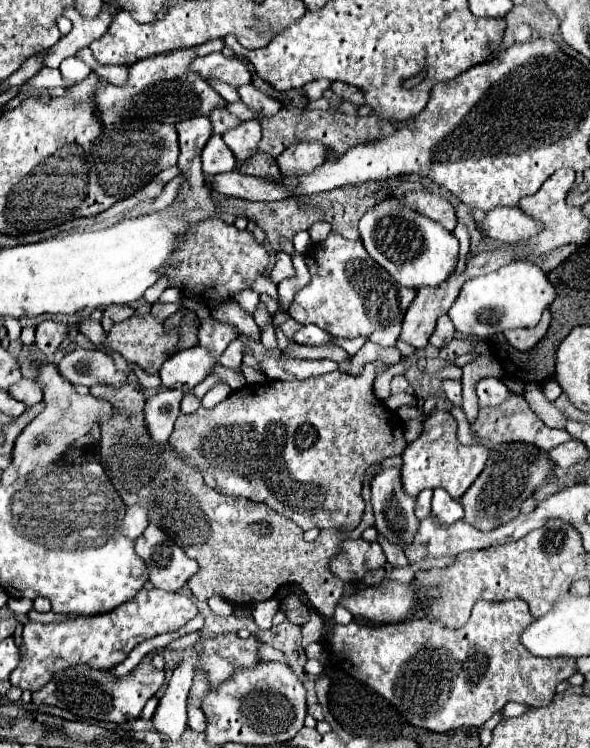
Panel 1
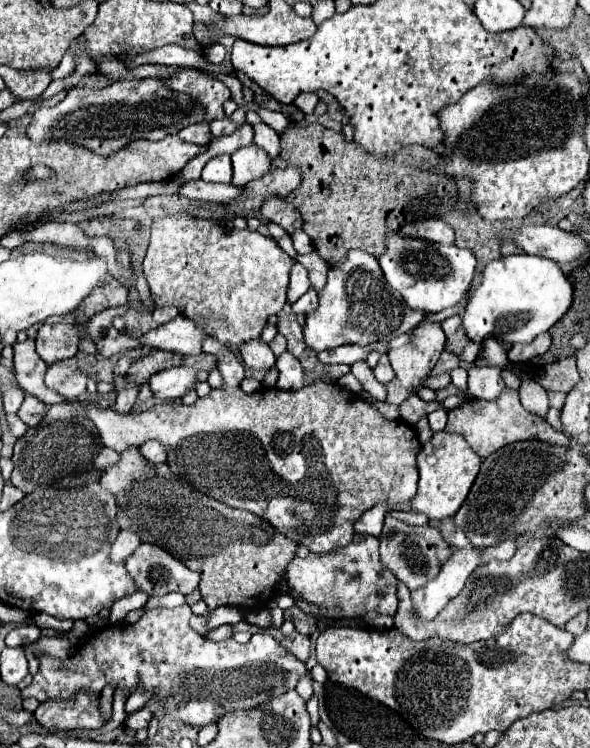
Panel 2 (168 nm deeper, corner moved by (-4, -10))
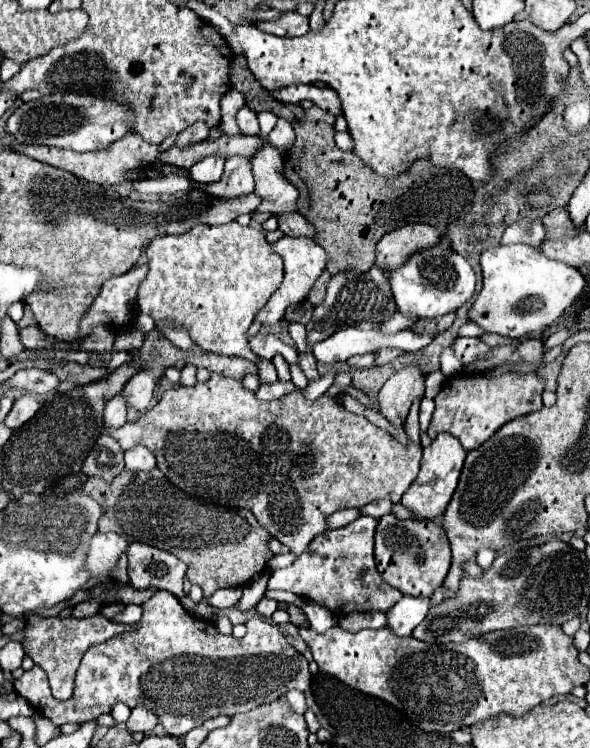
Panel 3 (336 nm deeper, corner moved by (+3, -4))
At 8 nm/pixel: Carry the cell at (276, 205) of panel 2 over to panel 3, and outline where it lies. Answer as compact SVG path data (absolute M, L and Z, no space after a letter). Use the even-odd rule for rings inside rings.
M298 212L296 214L280 214L280 230L286 234L286 236L292 236L292 238L314 238L314 226L308 222L306 224L306 218L300 216Z

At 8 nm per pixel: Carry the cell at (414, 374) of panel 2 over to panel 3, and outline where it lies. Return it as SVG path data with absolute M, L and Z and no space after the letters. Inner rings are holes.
M406 366L406 368L398 370L378 392L378 410L394 428L398 428L398 426L404 426L412 402L416 398L422 398L422 396L424 396L424 376L422 376L420 368L418 366Z

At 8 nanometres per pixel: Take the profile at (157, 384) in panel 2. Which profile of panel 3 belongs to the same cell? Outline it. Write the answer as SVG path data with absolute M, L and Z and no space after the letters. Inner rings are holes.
M140 370L136 372L136 376L132 376L132 380L128 380L128 384L122 390L122 398L126 402L126 406L144 412L148 408L148 400L152 400L152 392L154 392L154 382L158 376L154 376L152 370Z

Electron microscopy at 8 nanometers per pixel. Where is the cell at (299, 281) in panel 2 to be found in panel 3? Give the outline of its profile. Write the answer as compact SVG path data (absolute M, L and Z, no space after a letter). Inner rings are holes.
M282 236L280 240L276 240L272 244L272 250L276 254L280 254L282 260L284 260L284 282L272 294L272 298L266 302L266 306L254 316L254 320L262 322L264 328L270 328L276 322L280 322L284 318L284 312L286 312L286 308L290 304L298 304L298 302L304 302L308 298L310 288L314 286L318 276L324 272L326 262L328 262L328 254L324 252L324 248L316 246L314 240L310 240L310 238L288 238L288 236Z

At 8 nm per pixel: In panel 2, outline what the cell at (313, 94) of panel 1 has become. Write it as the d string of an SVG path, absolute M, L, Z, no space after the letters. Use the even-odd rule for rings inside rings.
M303 92L303 94L299 94L299 96L295 98L293 104L295 104L301 112L305 112L305 114L313 114L317 102L319 102L319 96L317 96L317 94L313 94L313 92Z

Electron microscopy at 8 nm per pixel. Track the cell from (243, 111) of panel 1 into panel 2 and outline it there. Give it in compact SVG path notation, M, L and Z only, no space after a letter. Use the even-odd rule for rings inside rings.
M225 116L221 120L211 120L209 128L211 128L211 136L219 138L219 136L225 136L225 134L233 134L239 126L229 116Z

